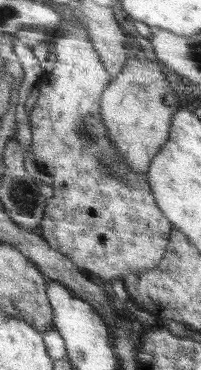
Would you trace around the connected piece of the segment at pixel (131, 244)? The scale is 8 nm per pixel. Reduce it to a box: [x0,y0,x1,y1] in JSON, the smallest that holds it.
[29,20,174,283]

